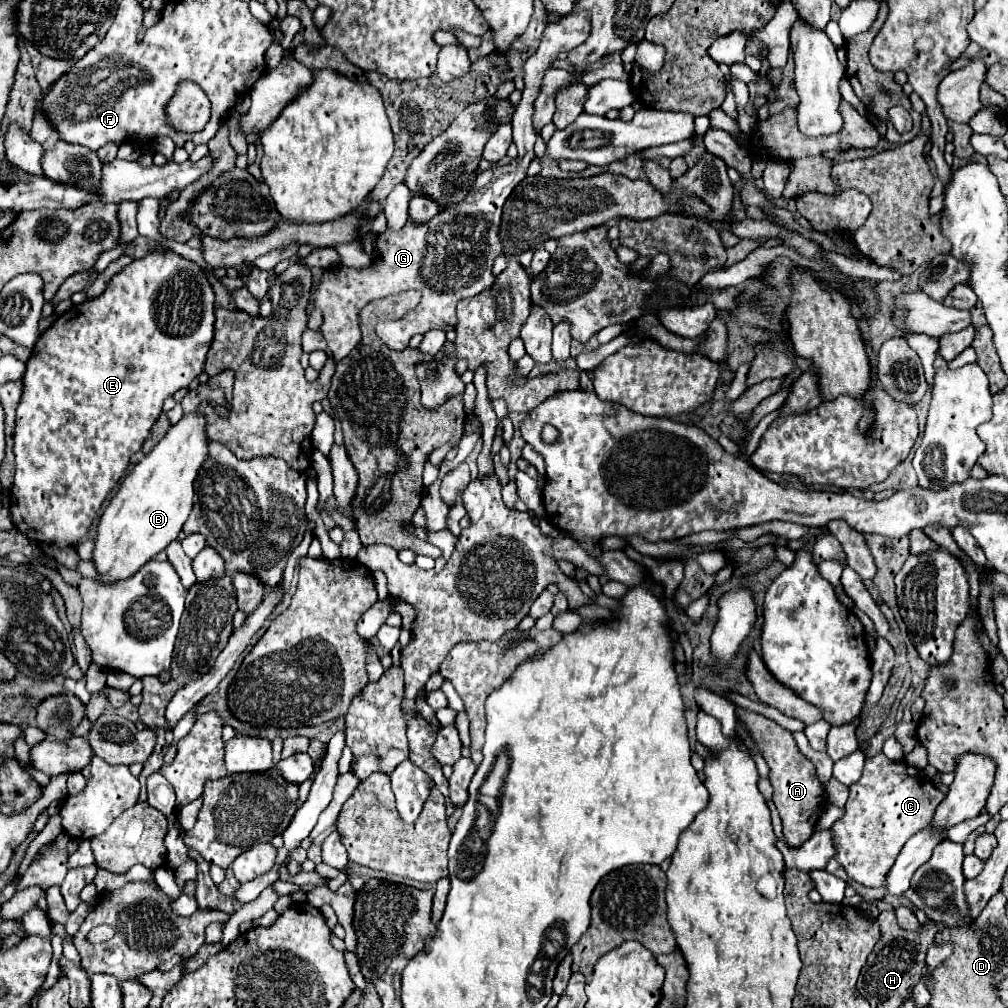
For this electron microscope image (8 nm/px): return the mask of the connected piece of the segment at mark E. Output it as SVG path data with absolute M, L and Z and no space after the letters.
M167 250L161 254L159 252L147 254L141 260L133 260L119 274L113 276L113 280L107 284L107 290L101 296L67 310L65 314L57 316L51 322L51 326L39 336L39 342L35 342L33 354L27 360L27 372L23 376L23 396L17 406L17 420L15 420L15 432L13 432L13 438L15 438L13 452L15 452L17 472L15 472L15 484L11 488L11 516L19 532L27 534L27 538L35 542L55 542L61 548L77 544L89 532L89 526L97 510L101 508L109 492L117 486L117 482L125 474L131 454L137 452L137 448L141 448L145 438L149 436L151 426L161 414L163 400L173 396L179 388L187 388L203 372L205 356L213 342L213 324L215 324L213 312L215 312L215 294L205 272L195 262L187 260L185 256L179 256Z

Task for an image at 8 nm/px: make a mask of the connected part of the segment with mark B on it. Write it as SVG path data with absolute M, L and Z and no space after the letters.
M201 412L183 416L179 424L171 426L169 432L159 440L159 444L149 452L123 480L117 494L111 498L109 506L105 508L103 516L97 524L97 536L93 546L91 562L99 574L97 582L101 584L113 584L119 580L131 578L141 566L145 566L149 560L153 560L159 552L163 552L181 532L181 526L185 524L191 508L193 508L193 482L197 478L197 470L207 458L207 434L205 434L205 416Z

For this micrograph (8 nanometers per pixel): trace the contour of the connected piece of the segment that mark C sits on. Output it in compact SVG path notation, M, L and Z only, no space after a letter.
M877 754L873 758L865 760L865 770L859 782L849 786L849 800L845 804L845 816L835 822L833 838L837 846L837 856L835 860L847 870L849 878L871 888L885 888L887 886L887 874L891 866L895 864L895 858L899 856L903 844L911 834L915 834L919 828L929 826L935 814L935 808L939 802L945 798L945 794L933 784L927 774L907 762L891 762L885 754Z

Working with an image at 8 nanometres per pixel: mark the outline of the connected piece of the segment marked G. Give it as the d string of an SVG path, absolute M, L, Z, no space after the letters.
M573 12L567 18L547 24L545 34L541 38L537 54L533 54L525 62L525 90L523 98L513 114L513 144L519 150L519 156L507 166L495 166L485 172L477 174L477 180L471 188L471 198L461 202L461 206L451 206L451 210L441 210L431 222L423 226L413 226L407 222L403 230L391 234L391 230L383 232L377 238L377 252L379 258L373 260L371 268L347 268L347 266L333 266L323 272L319 286L311 290L311 302L307 304L307 314L315 308L323 312L323 326L321 334L327 340L329 350L333 352L333 360L343 360L359 342L359 310L369 304L371 300L385 298L391 294L399 294L405 290L419 290L421 302L417 308L409 310L397 322L383 322L377 324L377 336L383 344L391 350L405 350L409 346L411 336L425 334L433 328L441 328L445 332L455 328L455 306L459 300L477 296L479 292L487 290L493 284L491 266L495 256L499 256L499 222L501 222L501 208L513 188L525 180L527 168L533 162L533 144L537 134L531 126L531 104L535 102L541 80L545 70L551 66L557 54L569 52L583 44L591 32L591 18L589 12Z

